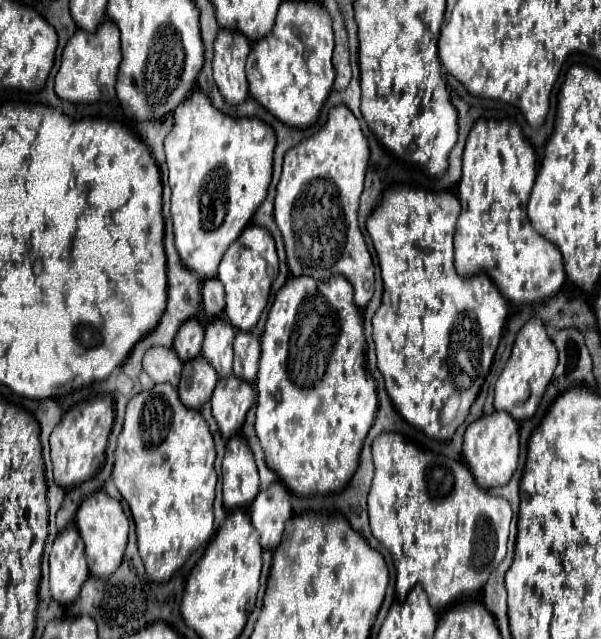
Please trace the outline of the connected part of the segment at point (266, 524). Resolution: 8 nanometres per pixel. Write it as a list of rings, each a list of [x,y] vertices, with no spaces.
[[[272,483],[268,489],[256,495],[254,503],[250,505],[250,519],[254,529],[260,533],[260,543],[264,549],[278,547],[290,515],[290,493],[282,483]]]

